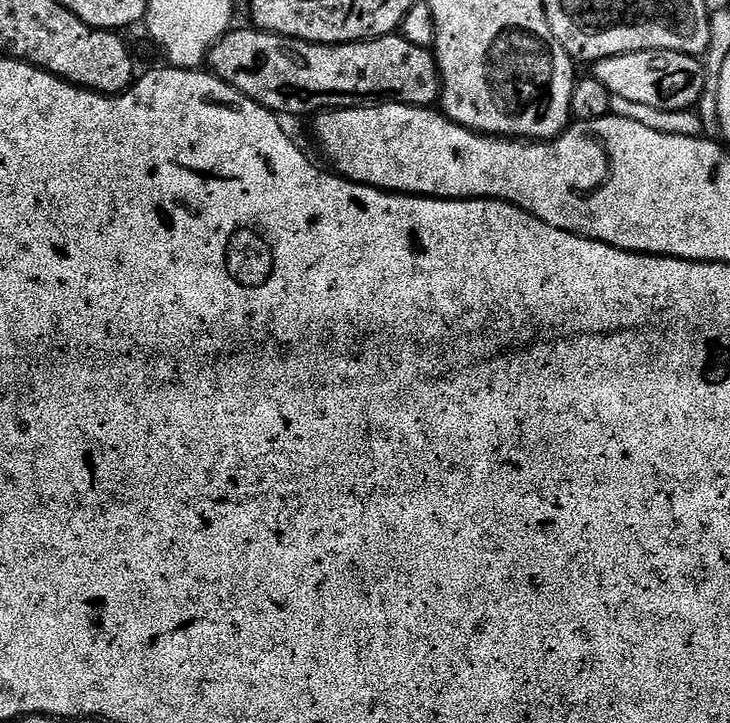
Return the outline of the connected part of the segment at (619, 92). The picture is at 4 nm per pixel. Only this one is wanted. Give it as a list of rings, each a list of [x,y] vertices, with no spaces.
[[[655,48],[597,60],[591,65],[590,75],[602,82],[602,86],[606,86],[606,90],[610,90],[617,101],[641,104],[656,112],[684,112],[687,108],[695,109],[699,105],[700,95],[706,87],[706,68],[700,63],[697,57]]]

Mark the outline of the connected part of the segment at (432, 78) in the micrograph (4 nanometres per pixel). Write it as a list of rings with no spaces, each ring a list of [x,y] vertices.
[[[237,27],[229,30],[216,45],[208,52],[206,61],[207,67],[213,76],[217,76],[222,82],[226,82],[231,88],[258,102],[270,111],[288,116],[304,116],[307,112],[319,114],[325,110],[335,110],[337,108],[359,108],[371,105],[373,102],[387,102],[389,104],[409,104],[415,108],[432,108],[440,99],[440,72],[436,68],[435,55],[429,49],[422,46],[414,46],[414,42],[406,42],[406,38],[399,34],[390,36],[378,36],[374,40],[361,40],[354,44],[312,44],[309,40],[295,40],[289,36],[279,36],[276,32],[262,32],[255,27]]]

